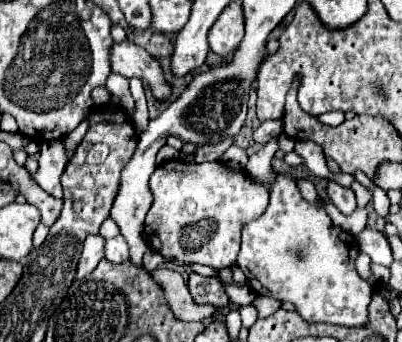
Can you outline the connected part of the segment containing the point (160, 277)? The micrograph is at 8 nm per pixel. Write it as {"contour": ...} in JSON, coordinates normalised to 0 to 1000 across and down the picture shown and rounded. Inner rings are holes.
{"contour":[[[391,781],[376,798],[376,810],[405,845],[415,892],[425,898],[425,909],[440,933],[460,942],[500,939],[500,933],[527,927],[535,915],[530,892],[493,892],[480,880],[455,810],[440,792],[415,787],[415,781]]]}

